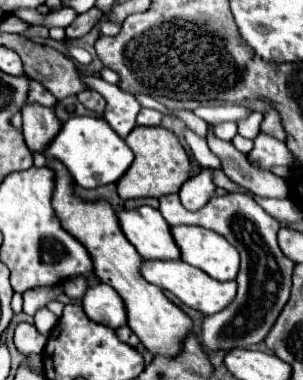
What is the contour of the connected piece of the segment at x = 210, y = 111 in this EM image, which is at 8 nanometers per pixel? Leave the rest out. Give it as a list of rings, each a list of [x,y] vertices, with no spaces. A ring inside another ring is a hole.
[[[200,106],[194,110],[196,116],[200,116],[202,120],[206,120],[208,124],[220,124],[226,120],[238,122],[240,118],[244,118],[250,110],[244,106]]]

